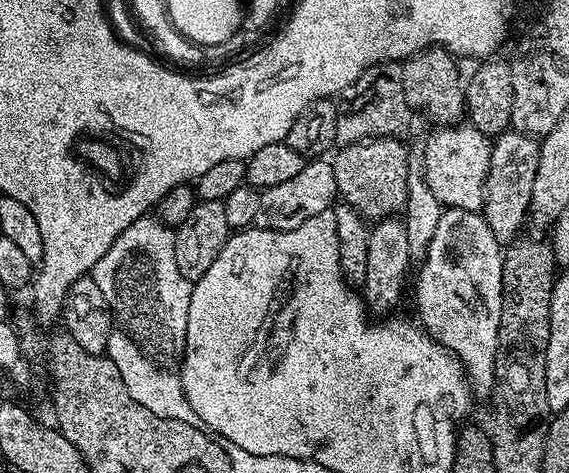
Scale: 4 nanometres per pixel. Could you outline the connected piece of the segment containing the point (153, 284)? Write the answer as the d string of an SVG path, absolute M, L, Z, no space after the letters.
M144 217L133 221L129 229L125 229L125 233L121 233L121 237L117 237L117 241L109 245L109 253L105 253L101 261L97 261L90 276L97 281L101 293L105 293L105 301L111 309L113 318L105 354L117 365L129 397L133 397L137 405L145 405L149 413L157 413L157 417L195 423L195 410L185 397L183 382L179 376L187 342L193 283L185 277L185 273L181 273L181 265L177 265L175 231L158 217Z

